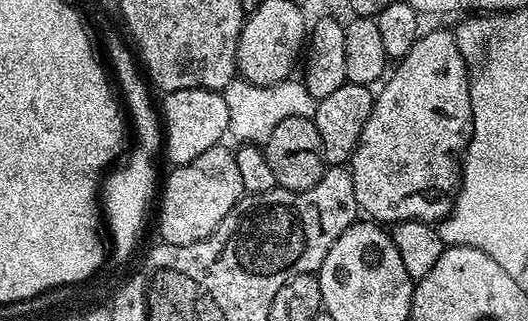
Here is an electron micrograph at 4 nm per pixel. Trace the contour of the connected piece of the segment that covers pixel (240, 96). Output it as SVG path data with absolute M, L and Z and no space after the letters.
M236 80L222 91L225 104L229 108L229 124L227 129L230 137L240 138L243 144L262 144L269 140L269 132L281 124L281 120L289 120L289 116L315 117L317 99L307 91L299 80L278 82L272 86L258 86L252 82Z

